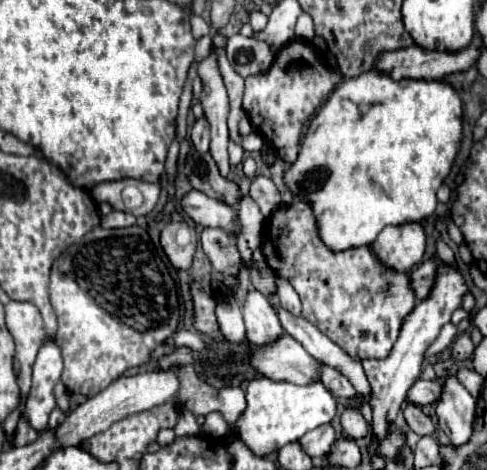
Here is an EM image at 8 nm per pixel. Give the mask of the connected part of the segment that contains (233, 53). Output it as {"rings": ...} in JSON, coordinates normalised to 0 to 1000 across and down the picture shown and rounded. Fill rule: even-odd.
{"rings":[[[476,74],[468,83],[468,130],[480,151],[497,164],[530,160],[559,138],[559,109],[542,87],[526,87],[522,79]]]}

